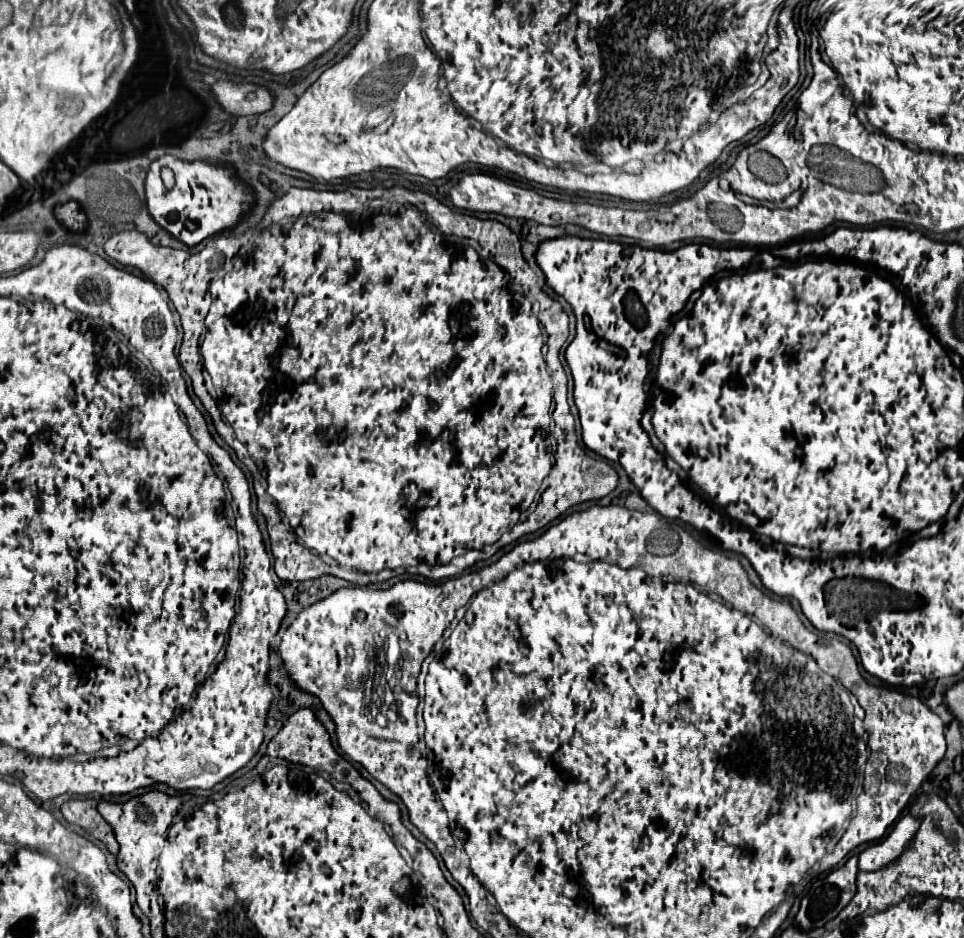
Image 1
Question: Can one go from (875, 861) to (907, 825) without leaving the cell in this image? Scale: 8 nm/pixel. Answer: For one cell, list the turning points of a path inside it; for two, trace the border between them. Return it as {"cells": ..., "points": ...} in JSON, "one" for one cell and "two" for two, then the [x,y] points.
{"cells":"one","points":[[878,857]]}

